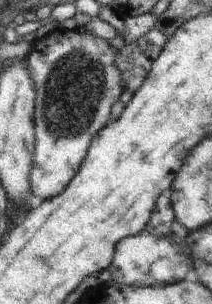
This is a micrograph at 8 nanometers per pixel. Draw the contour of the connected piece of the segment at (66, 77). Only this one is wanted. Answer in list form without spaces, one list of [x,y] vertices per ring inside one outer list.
[[[60,27],[45,36],[36,37],[30,45],[31,49],[25,60],[36,91],[35,146],[30,170],[30,189],[32,189],[32,196],[42,201],[62,193],[62,189],[72,181],[80,163],[84,161],[92,137],[112,121],[110,119],[112,105],[120,101],[123,92],[122,75],[116,64],[119,51],[114,49],[108,40],[90,35],[83,29],[65,30]]]

